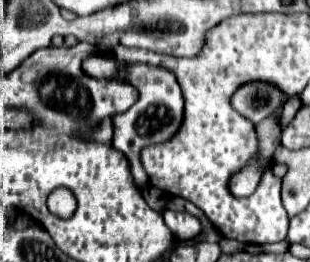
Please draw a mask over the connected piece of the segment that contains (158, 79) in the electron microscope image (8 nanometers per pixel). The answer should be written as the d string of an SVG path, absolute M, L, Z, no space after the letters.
M101 53L89 55L83 61L83 71L87 75L95 77L95 79L119 79L119 81L127 81L127 83L131 83L139 91L137 103L129 111L113 117L115 137L113 137L113 131L109 127L97 127L97 129L93 129L89 133L79 133L77 137L83 139L83 141L95 141L95 143L105 143L105 145L109 145L113 141L113 147L117 151L121 151L125 155L125 159L129 161L135 185L142 189L147 186L147 175L145 175L145 171L141 167L141 161L139 161L141 147L147 147L149 143L155 143L155 141L157 143L167 141L181 127L181 119L183 119L183 95L181 95L179 83L175 79L175 75L169 69L165 69L165 67L153 67L153 65L149 67L147 63L125 65L117 57L113 57L113 55L101 55Z

